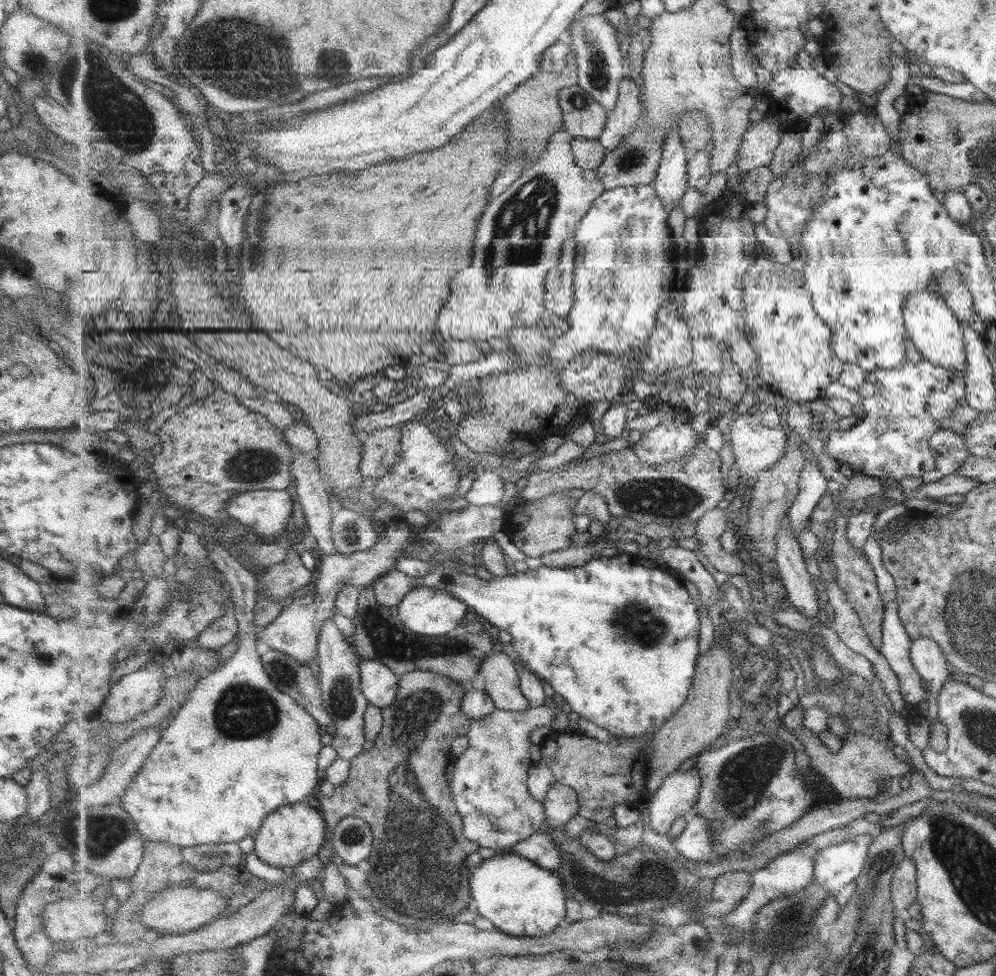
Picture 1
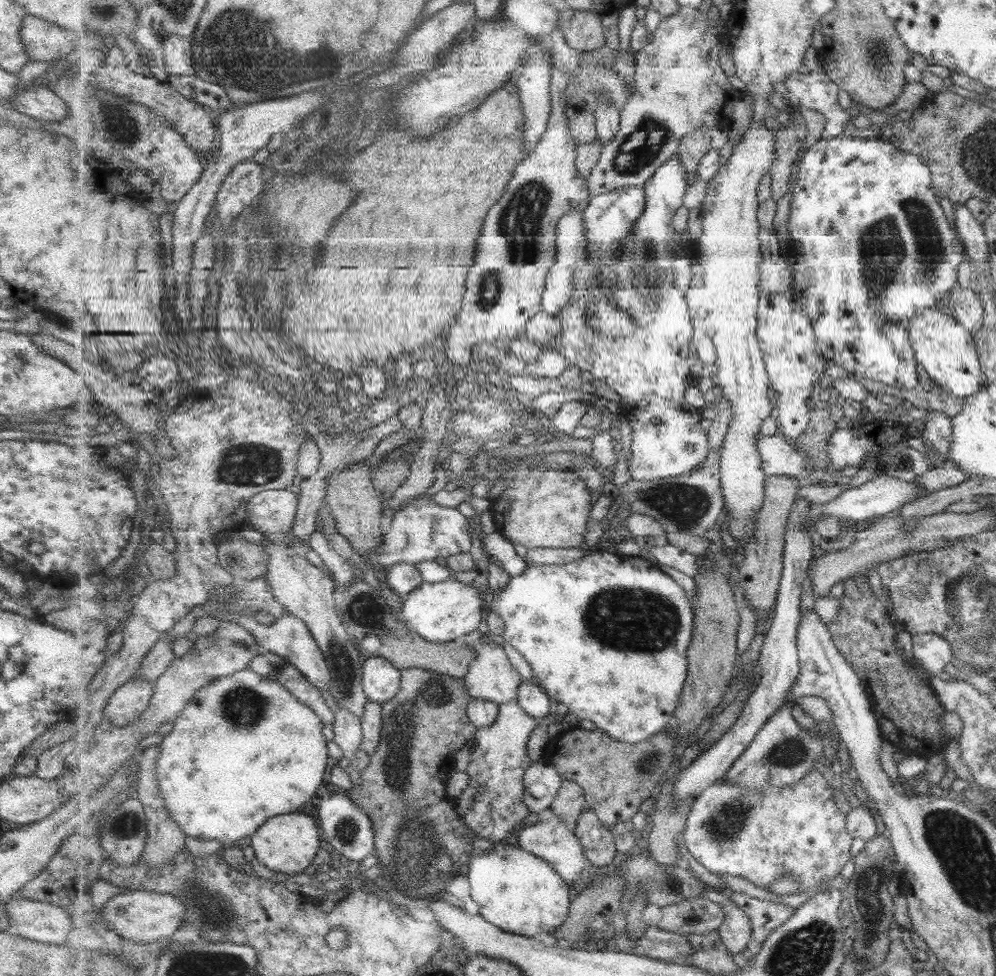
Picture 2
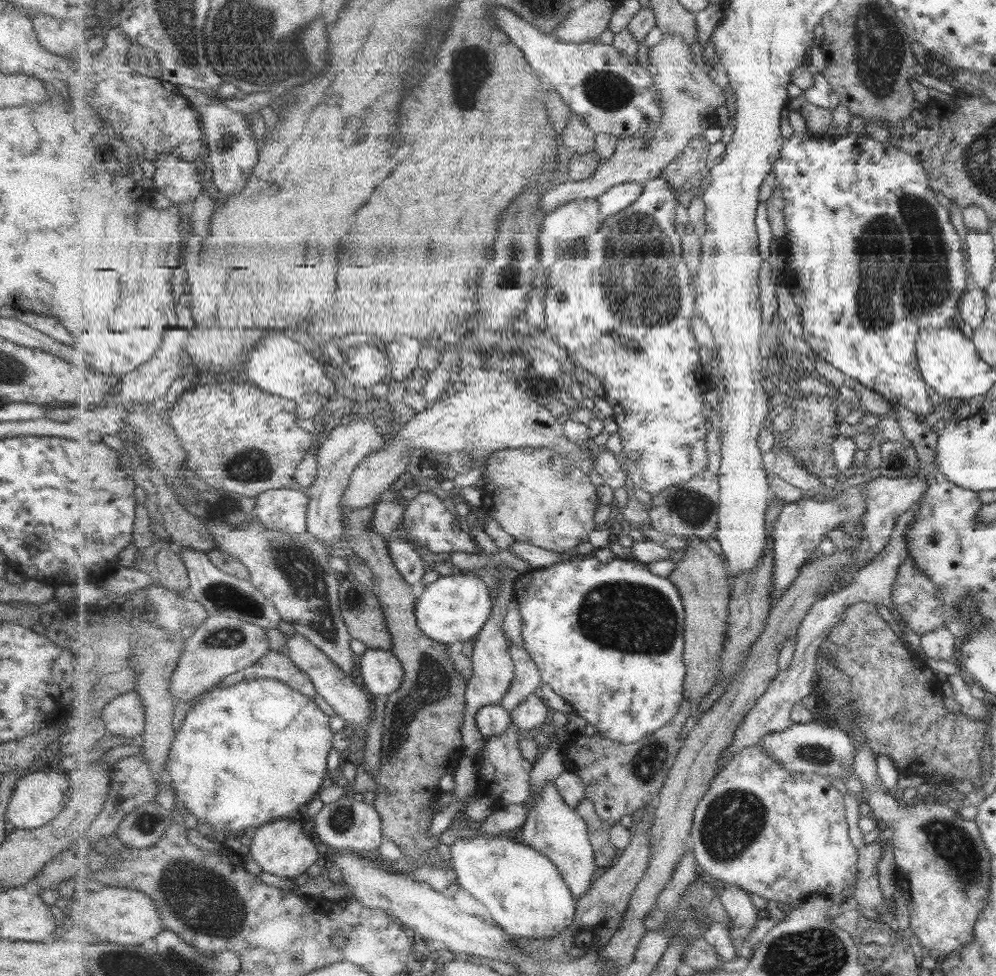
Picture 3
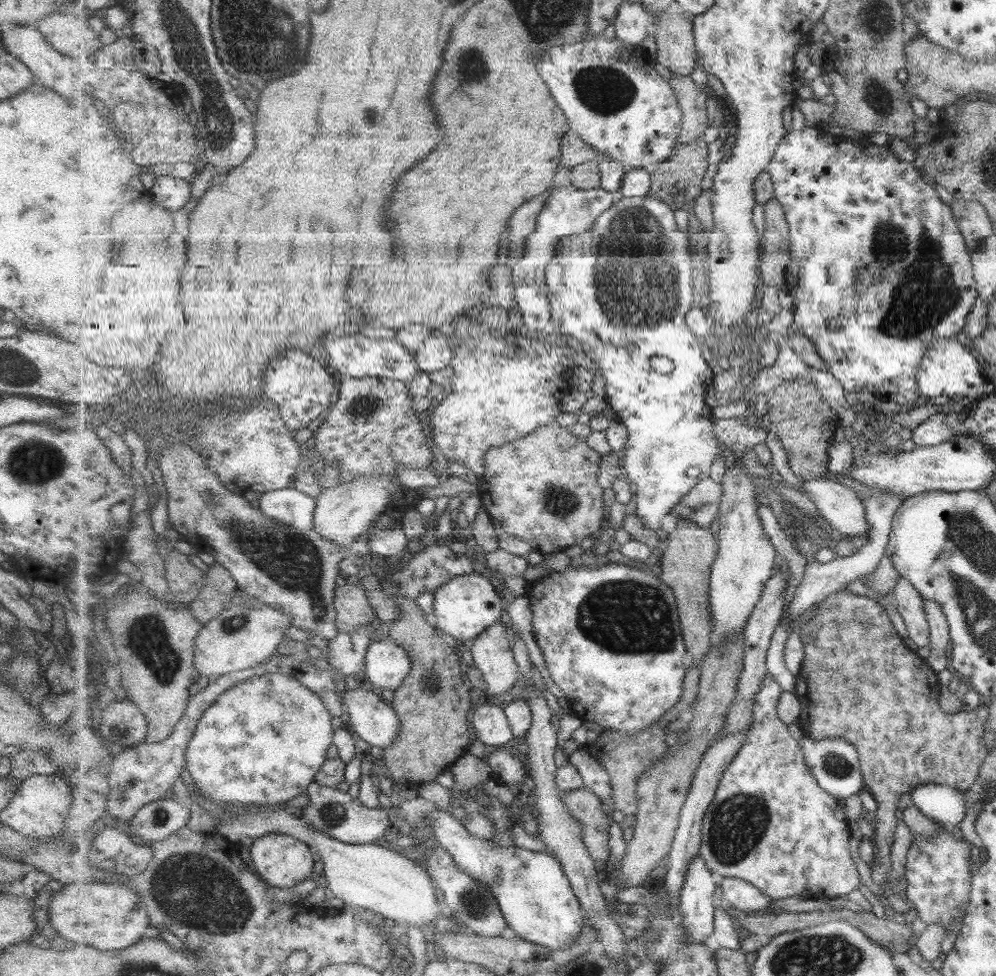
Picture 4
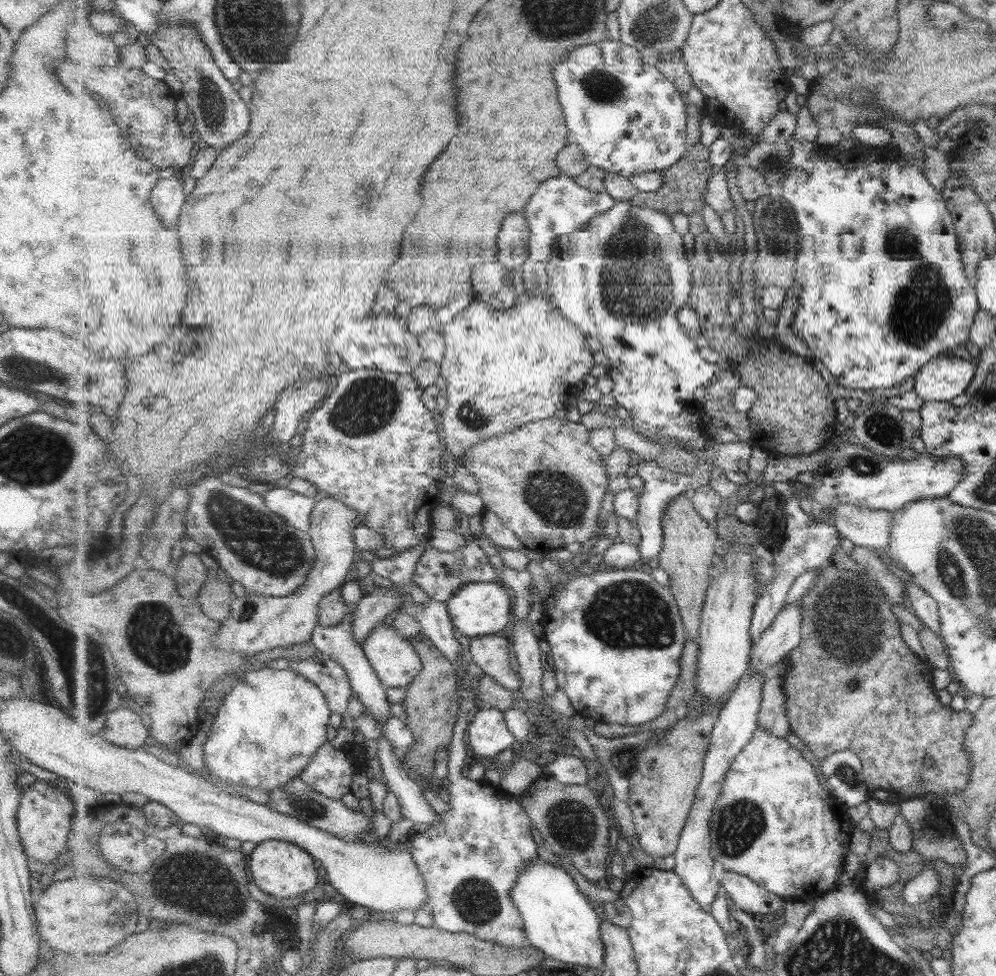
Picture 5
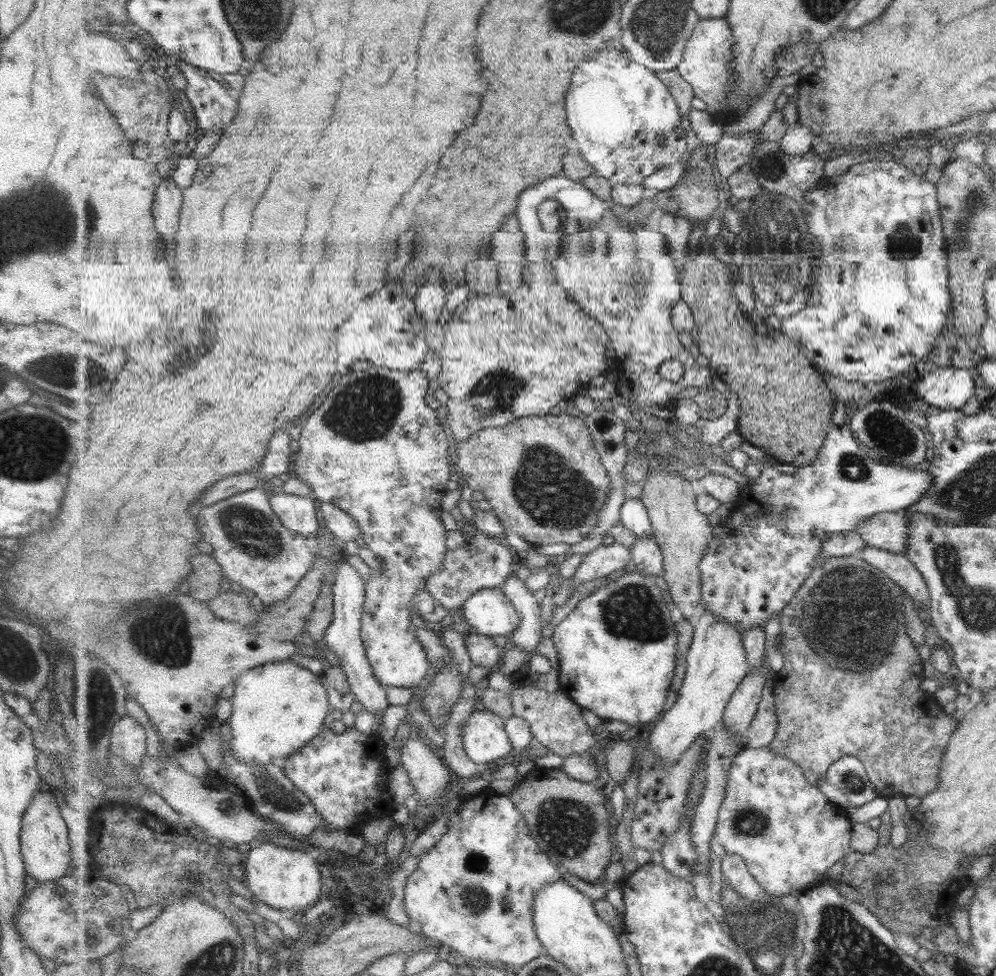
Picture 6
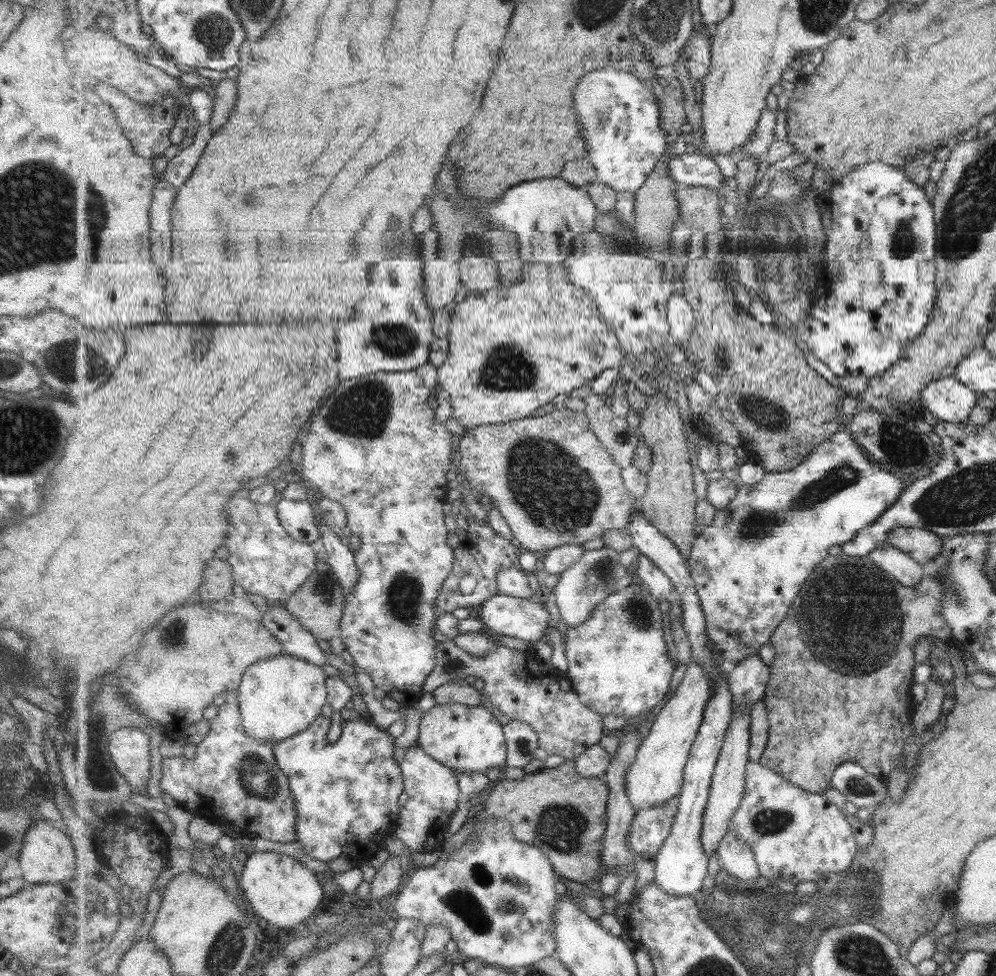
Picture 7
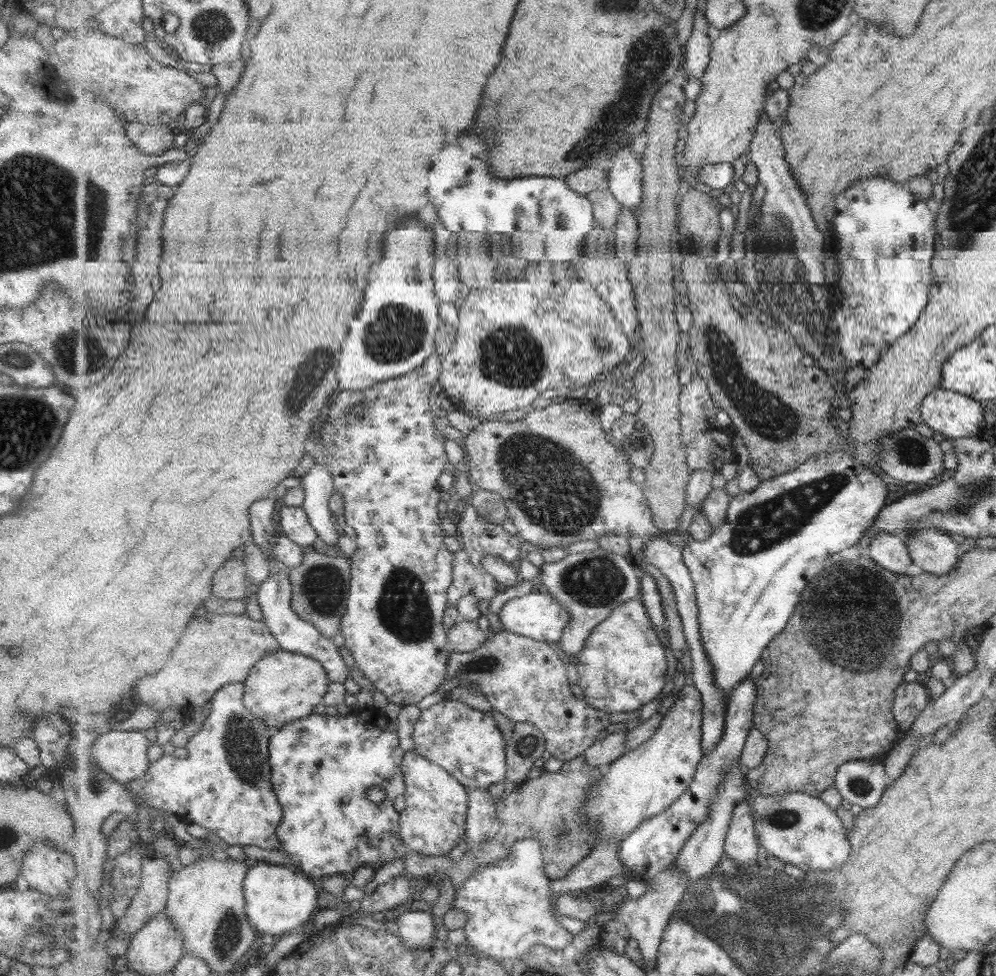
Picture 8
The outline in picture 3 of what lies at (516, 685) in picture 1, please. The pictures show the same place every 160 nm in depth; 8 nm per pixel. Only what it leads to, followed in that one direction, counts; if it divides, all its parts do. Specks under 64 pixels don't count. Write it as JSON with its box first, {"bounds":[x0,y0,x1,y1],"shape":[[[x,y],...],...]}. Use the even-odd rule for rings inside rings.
{"bounds":[461,579,517,757],"shape":[[[500,579],[499,592],[494,599],[494,610],[481,633],[475,638],[473,644],[472,661],[474,662],[474,675],[469,679],[466,690],[467,710],[465,710],[465,722],[461,728],[463,736],[463,748],[465,756],[476,757],[479,751],[483,749],[487,739],[478,730],[476,724],[476,714],[482,706],[497,705],[510,689],[512,680],[516,675],[516,666],[510,653],[511,642],[504,631],[504,623],[507,616],[509,603],[516,599],[517,583],[513,580]]]}

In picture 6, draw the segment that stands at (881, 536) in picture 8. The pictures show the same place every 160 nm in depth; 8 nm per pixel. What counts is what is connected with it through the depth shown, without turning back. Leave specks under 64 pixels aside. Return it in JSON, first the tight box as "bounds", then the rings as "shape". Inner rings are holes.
{"bounds":[859,547,929,609],"shape":[[[867,547],[859,553],[859,556],[877,570],[882,570],[883,574],[897,585],[902,586],[904,592],[911,600],[917,602],[921,609],[928,609],[929,597],[926,584],[919,571],[905,555]]]}

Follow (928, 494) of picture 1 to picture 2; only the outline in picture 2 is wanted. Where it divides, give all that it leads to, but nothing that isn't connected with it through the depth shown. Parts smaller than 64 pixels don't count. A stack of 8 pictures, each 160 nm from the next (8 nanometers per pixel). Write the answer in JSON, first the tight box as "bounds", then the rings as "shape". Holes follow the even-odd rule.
{"bounds":[810,472,929,528],"shape":[[[882,472],[875,473],[865,484],[855,488],[845,489],[838,497],[832,501],[823,504],[814,504],[810,510],[810,528],[816,528],[816,522],[828,514],[828,516],[837,516],[840,520],[853,520],[858,525],[872,517],[881,516],[900,508],[903,504],[914,501],[917,497],[922,497],[929,492],[924,492],[920,486],[913,482],[897,480],[892,476],[887,476]]]}

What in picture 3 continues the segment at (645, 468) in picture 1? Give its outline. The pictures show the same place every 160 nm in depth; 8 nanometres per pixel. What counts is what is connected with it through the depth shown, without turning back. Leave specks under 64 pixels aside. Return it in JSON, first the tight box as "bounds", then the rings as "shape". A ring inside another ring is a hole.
{"bounds":[651,469,721,538],"shape":[[[709,469],[681,487],[666,488],[651,498],[651,525],[657,530],[680,537],[706,538],[718,530],[721,490],[720,477]]]}

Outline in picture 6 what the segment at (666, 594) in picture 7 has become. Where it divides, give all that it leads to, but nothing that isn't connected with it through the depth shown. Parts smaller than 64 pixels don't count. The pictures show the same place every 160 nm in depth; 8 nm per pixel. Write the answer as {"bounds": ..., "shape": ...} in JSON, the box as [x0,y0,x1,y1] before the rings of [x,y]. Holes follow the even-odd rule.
{"bounds":[632,537,666,576],"shape":[[[655,537],[638,540],[632,547],[632,568],[644,575],[664,576],[666,568],[664,566],[664,554],[662,547]]]}

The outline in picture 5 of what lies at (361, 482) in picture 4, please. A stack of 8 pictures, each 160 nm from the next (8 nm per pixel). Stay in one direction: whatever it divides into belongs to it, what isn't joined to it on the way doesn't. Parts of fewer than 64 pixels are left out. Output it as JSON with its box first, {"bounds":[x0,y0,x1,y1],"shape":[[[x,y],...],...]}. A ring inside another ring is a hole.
{"bounds":[216,494,360,658],"shape":[[[331,494],[321,495],[317,498],[317,503],[312,513],[312,525],[308,530],[311,535],[314,547],[316,548],[315,564],[309,573],[307,580],[289,596],[269,597],[267,595],[257,595],[246,593],[244,597],[239,597],[231,607],[231,617],[221,622],[222,628],[216,634],[216,645],[220,651],[235,651],[236,653],[247,655],[249,658],[257,652],[265,652],[279,646],[292,648],[301,644],[311,643],[314,630],[319,628],[320,602],[322,598],[336,588],[343,587],[345,578],[349,570],[355,565],[355,553],[359,550],[355,542],[352,528],[360,524],[360,514],[353,510],[348,504],[333,498]]]}

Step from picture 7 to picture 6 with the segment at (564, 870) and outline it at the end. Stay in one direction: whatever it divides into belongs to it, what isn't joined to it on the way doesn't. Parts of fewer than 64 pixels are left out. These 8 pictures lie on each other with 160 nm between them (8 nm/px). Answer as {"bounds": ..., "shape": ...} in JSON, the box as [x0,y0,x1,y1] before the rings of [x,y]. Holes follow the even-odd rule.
{"bounds":[508,766,615,884],"shape":[[[537,766],[517,786],[513,787],[508,797],[527,820],[527,825],[531,828],[531,837],[539,843],[541,850],[546,852],[553,863],[564,866],[567,872],[591,884],[605,875],[605,870],[608,870],[611,856],[615,851],[611,844],[611,832],[609,832],[609,828],[615,822],[609,822],[609,812],[607,812],[609,808],[605,806],[605,796],[600,783],[583,782],[571,778],[561,769]]]}

